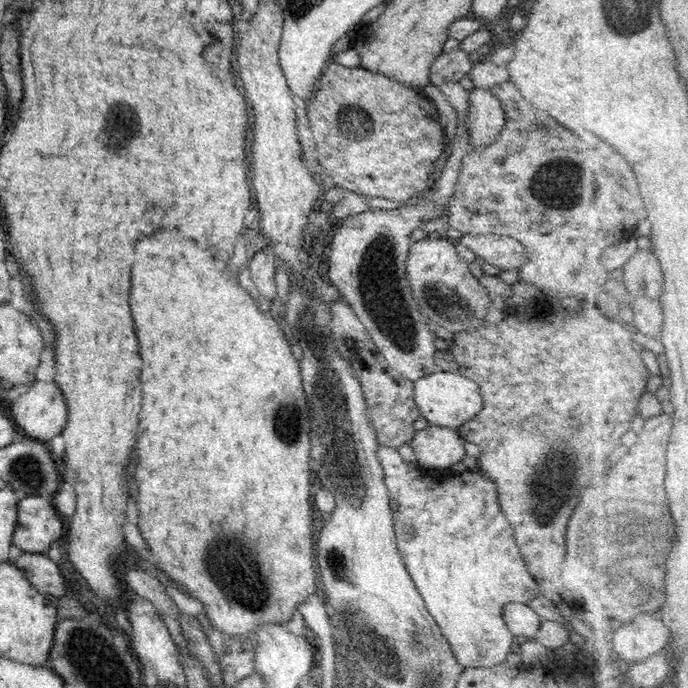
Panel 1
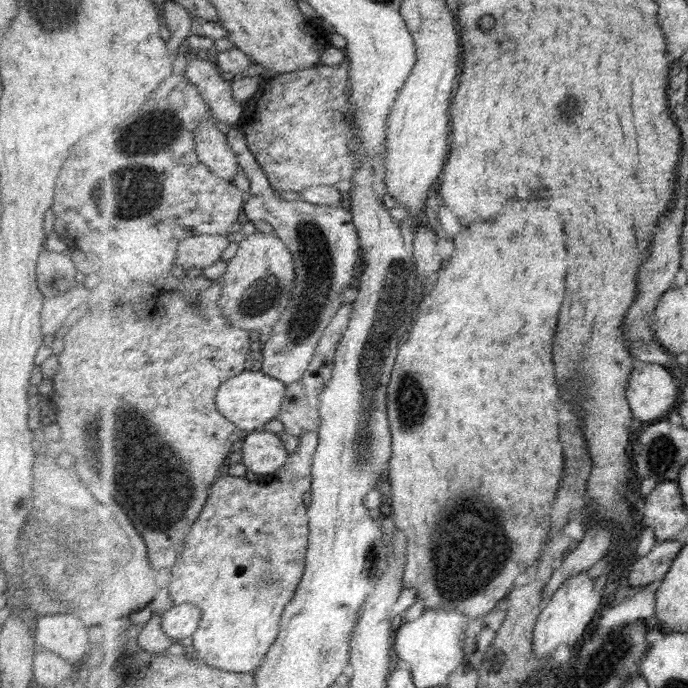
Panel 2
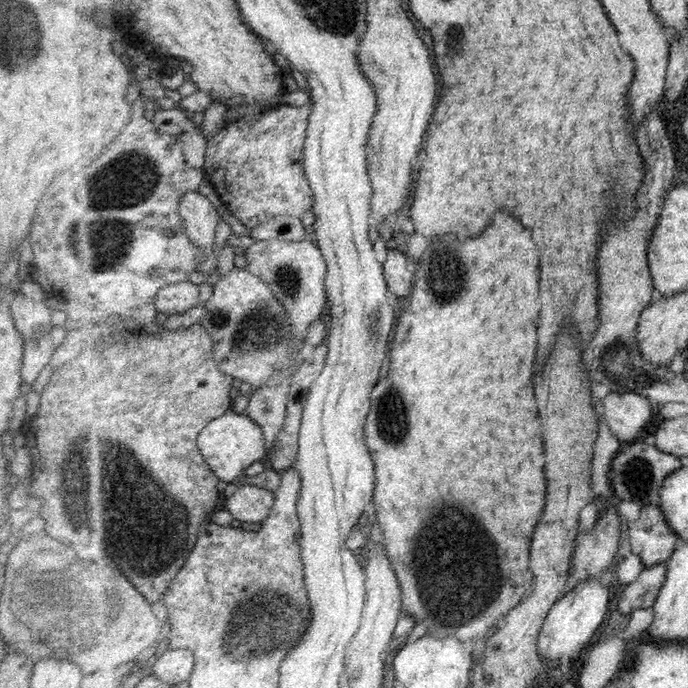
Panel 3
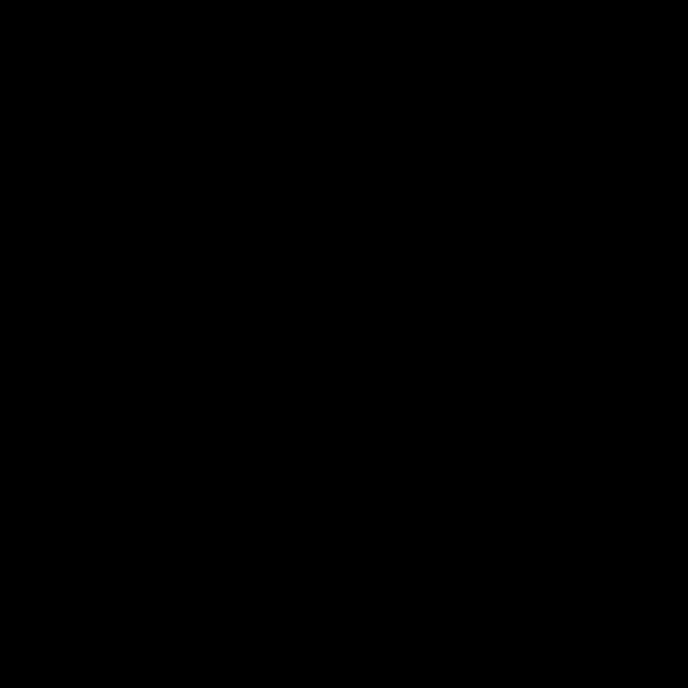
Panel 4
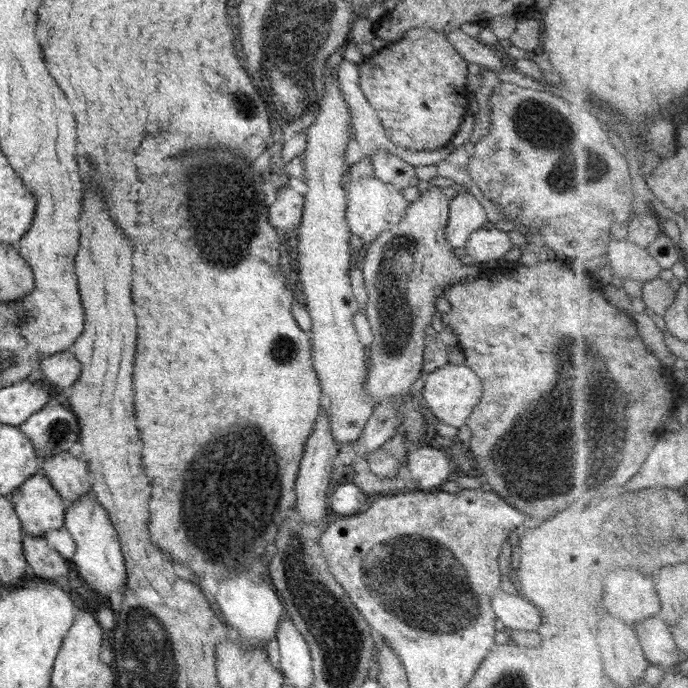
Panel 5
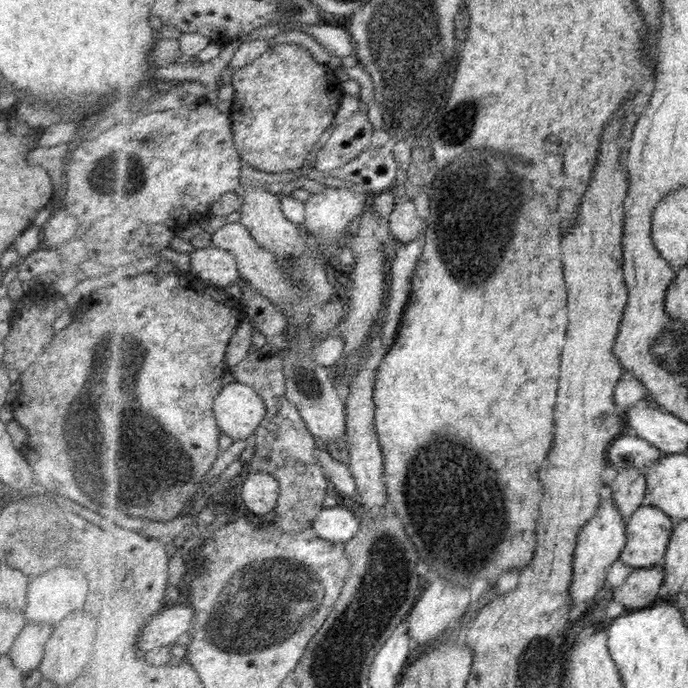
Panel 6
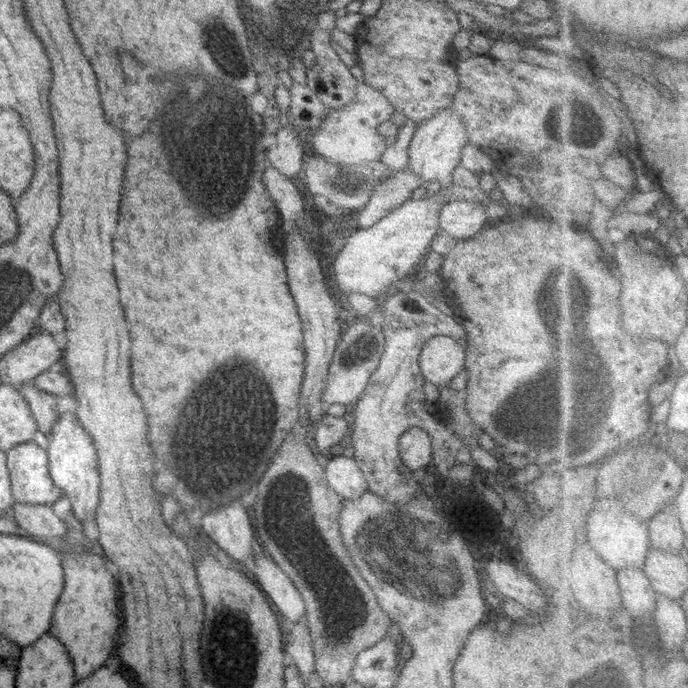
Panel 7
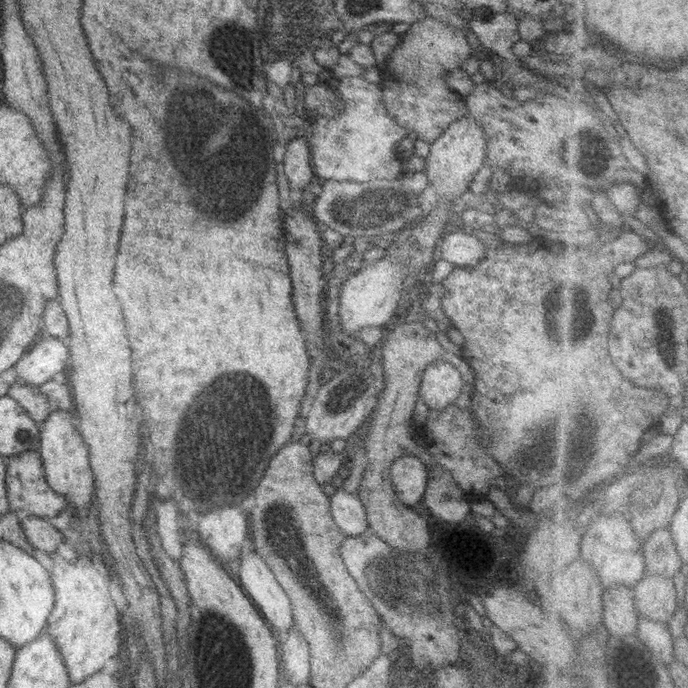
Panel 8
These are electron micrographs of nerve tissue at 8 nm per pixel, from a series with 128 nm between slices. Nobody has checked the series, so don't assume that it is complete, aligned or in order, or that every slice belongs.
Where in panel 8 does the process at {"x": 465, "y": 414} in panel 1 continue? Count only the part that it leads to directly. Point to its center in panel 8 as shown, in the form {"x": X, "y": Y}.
{"x": 441, "y": 383}

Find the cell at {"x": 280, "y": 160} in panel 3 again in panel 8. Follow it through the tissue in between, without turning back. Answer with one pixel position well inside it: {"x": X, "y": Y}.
{"x": 413, "y": 88}

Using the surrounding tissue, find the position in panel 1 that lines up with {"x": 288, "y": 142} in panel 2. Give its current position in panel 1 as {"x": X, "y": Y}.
{"x": 404, "y": 142}

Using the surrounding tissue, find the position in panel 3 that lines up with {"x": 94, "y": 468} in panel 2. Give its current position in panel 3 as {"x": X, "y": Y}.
{"x": 83, "y": 520}

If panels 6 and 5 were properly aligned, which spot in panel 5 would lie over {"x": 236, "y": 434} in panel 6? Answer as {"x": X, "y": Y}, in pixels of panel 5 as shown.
{"x": 456, "y": 414}

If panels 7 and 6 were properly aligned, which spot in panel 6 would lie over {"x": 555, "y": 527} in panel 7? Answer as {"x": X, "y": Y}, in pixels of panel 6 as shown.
{"x": 118, "y": 572}

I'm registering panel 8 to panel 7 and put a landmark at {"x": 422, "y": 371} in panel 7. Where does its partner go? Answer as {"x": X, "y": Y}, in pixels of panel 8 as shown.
{"x": 420, "y": 400}

